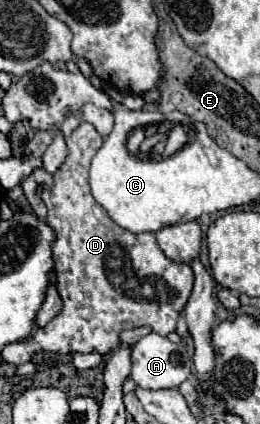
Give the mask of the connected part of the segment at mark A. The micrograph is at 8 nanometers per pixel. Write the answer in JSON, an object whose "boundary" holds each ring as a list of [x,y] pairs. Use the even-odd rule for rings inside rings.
{"boundary":[[[149,333],[149,335],[141,337],[133,345],[133,371],[131,371],[131,379],[139,387],[151,389],[151,391],[171,389],[171,387],[179,387],[189,377],[191,377],[191,359],[189,359],[187,349],[181,343],[173,343],[167,337],[161,337],[157,333]]]}

